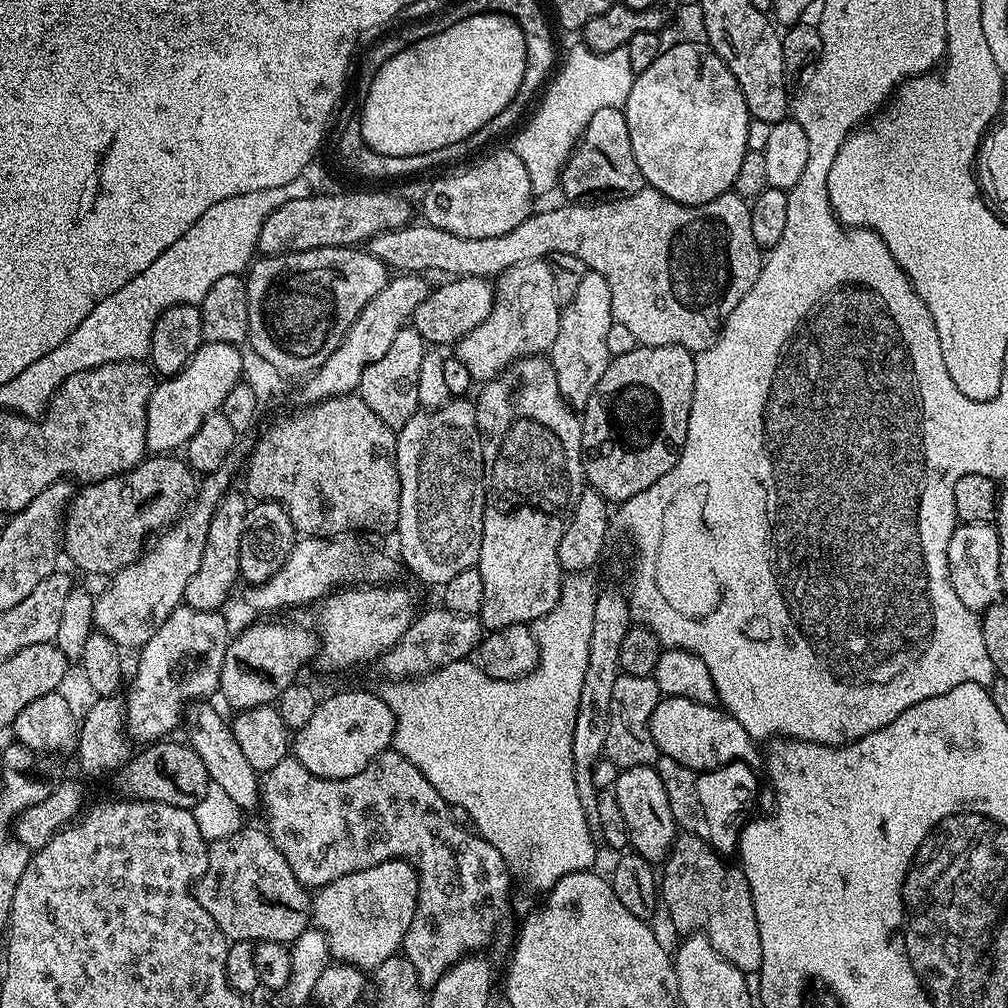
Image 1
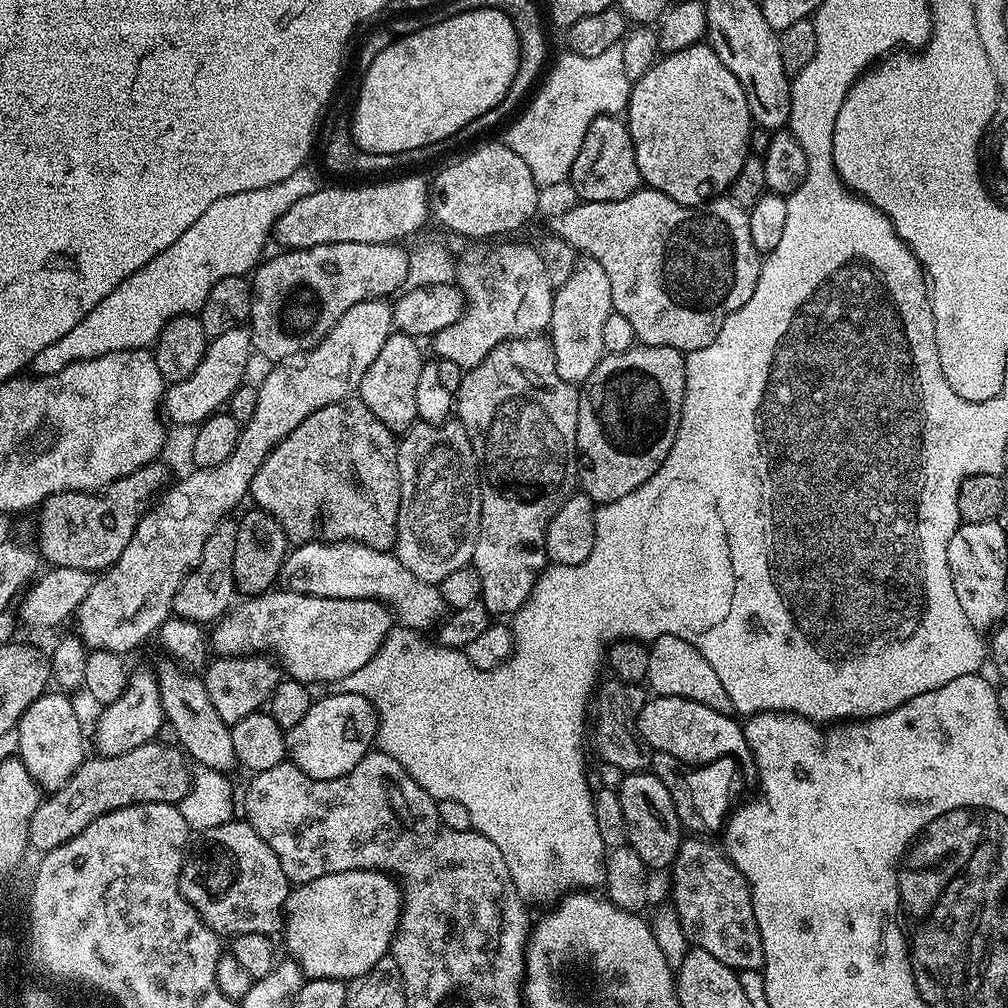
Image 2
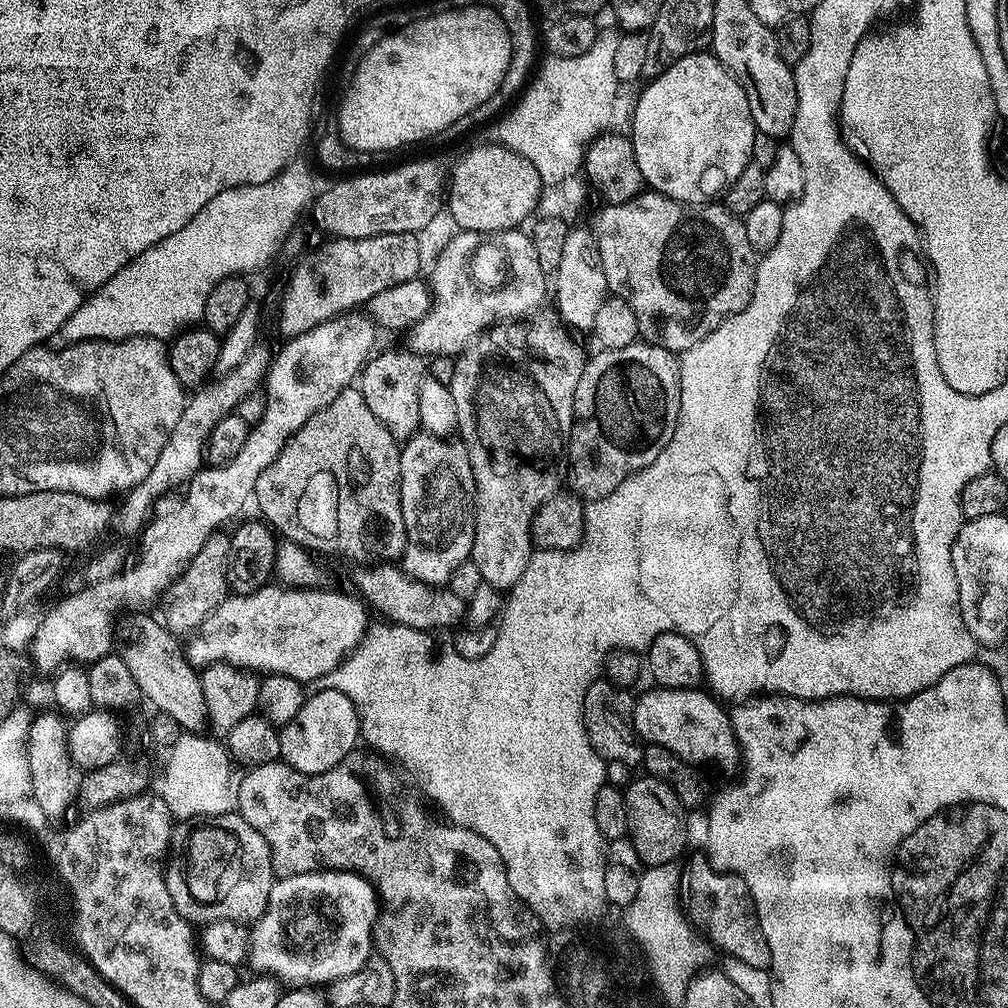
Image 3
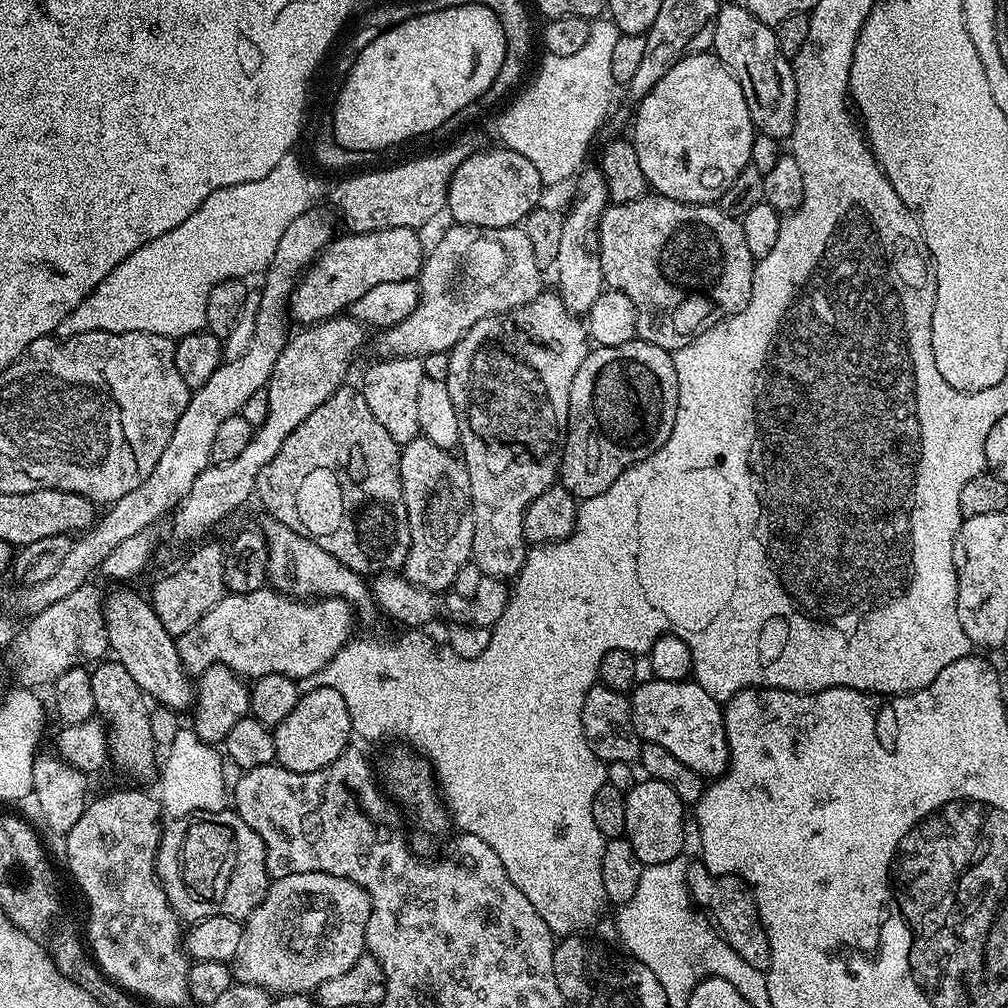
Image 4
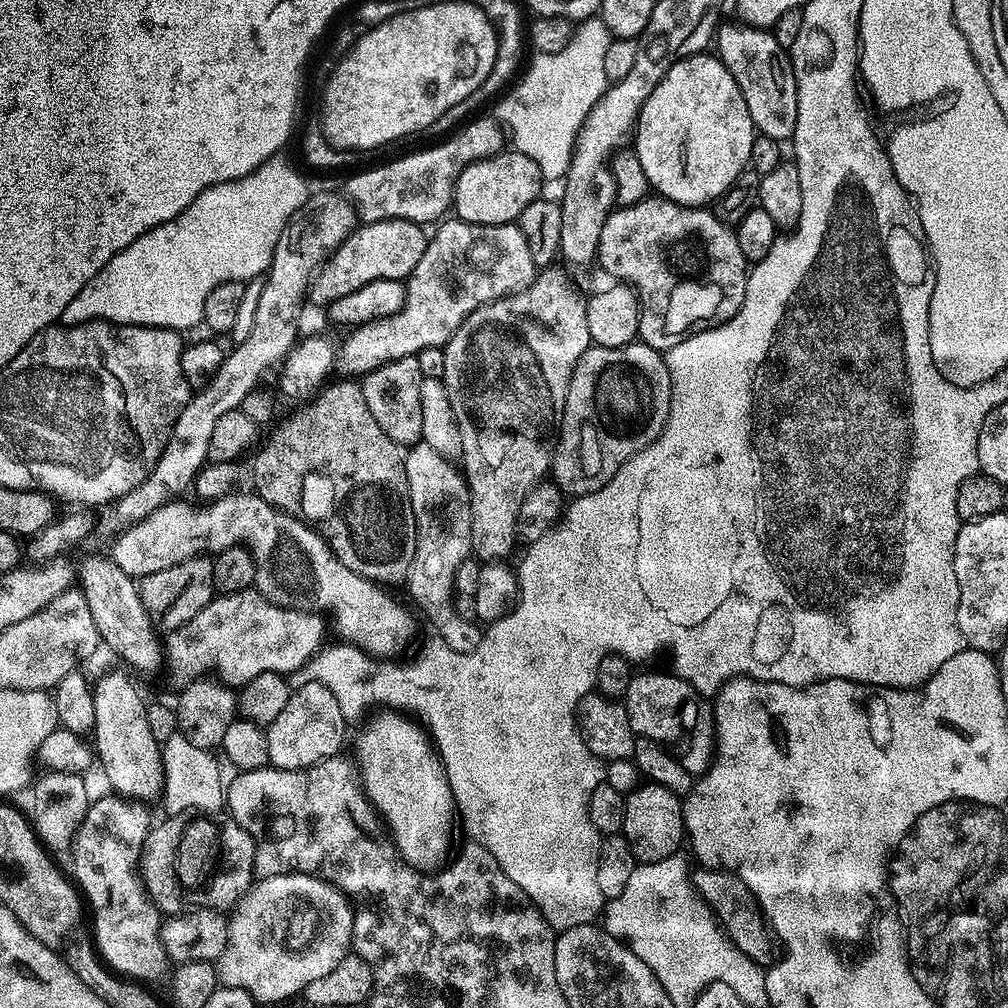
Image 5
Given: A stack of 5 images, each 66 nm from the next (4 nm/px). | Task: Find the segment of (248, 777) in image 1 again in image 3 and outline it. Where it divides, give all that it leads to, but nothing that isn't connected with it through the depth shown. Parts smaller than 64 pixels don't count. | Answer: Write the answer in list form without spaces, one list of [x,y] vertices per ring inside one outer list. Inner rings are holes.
[[[159,619],[156,620],[144,620],[137,626],[136,637],[122,649],[126,666],[130,666],[130,674],[134,674],[140,696],[148,699],[156,712],[170,714],[170,718],[174,718],[185,733],[203,733],[209,722],[200,672],[188,661],[185,645],[176,641],[179,640],[177,633],[170,631]]]

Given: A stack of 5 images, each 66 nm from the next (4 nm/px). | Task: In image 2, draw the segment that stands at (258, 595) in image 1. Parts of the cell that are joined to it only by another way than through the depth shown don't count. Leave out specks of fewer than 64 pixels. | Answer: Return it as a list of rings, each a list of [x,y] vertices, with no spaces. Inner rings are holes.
[[[315,540],[309,544],[296,544],[284,560],[282,580],[288,583],[285,585],[291,591],[300,592],[303,596],[376,600],[387,606],[403,627],[413,630],[435,629],[446,616],[446,605],[437,585],[410,574],[410,570],[406,570],[391,551],[383,552],[359,544],[357,540],[339,540],[333,544]]]

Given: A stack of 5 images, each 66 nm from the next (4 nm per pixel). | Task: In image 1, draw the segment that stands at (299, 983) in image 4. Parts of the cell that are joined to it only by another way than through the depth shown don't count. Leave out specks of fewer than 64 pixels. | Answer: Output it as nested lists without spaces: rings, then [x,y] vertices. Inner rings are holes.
[[[387,860],[373,868],[346,874],[323,885],[311,897],[310,920],[328,939],[328,954],[333,961],[353,964],[361,970],[375,970],[382,962],[386,962],[386,958],[401,951],[406,930],[410,930],[410,922],[414,922],[419,893],[420,880],[416,876],[416,869],[404,860]]]

